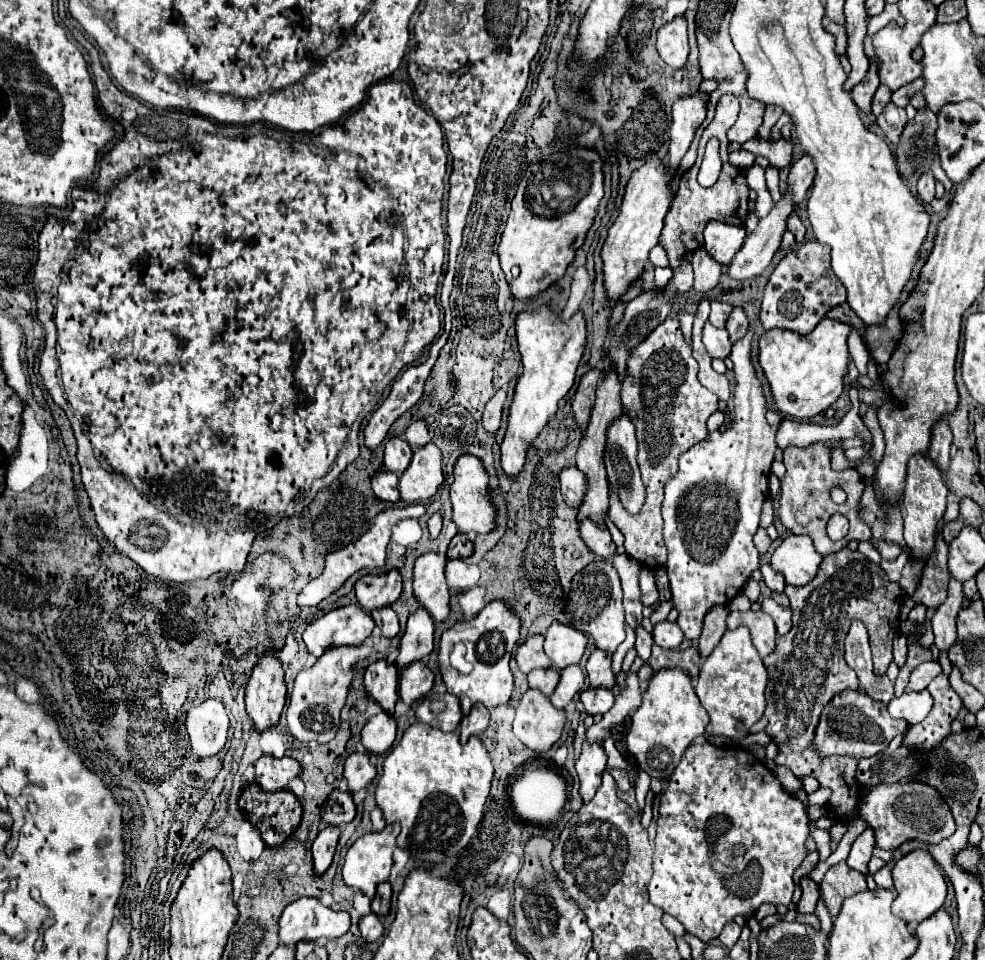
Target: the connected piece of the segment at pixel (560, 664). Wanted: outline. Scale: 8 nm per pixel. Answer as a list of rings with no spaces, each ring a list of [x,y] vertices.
[[[551,623],[545,633],[545,653],[557,669],[565,669],[573,663],[579,663],[587,649],[587,637],[563,623]]]

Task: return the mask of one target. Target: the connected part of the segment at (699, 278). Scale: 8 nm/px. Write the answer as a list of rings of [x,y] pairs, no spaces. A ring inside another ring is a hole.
[[[699,247],[697,251],[691,253],[691,263],[695,269],[695,283],[693,283],[695,291],[705,293],[719,283],[719,275],[721,275],[723,267],[721,267],[721,263],[715,263],[715,259],[711,259],[711,255],[707,255],[705,247]]]

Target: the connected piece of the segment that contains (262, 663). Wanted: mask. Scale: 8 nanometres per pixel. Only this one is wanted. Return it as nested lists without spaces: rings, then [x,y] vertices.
[[[269,649],[253,667],[249,683],[245,687],[247,713],[259,731],[273,727],[279,721],[285,699],[285,669],[279,659],[279,651]]]

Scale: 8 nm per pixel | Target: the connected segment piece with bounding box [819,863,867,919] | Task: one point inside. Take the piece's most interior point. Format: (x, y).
(840, 882)

